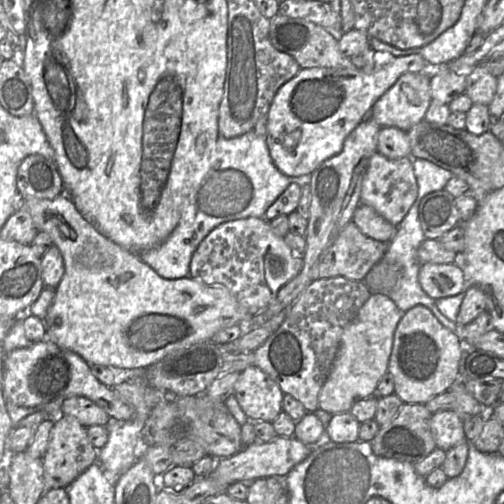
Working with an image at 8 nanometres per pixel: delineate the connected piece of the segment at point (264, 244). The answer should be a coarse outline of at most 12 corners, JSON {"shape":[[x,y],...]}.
{"shape":[[264,217],[213,229],[189,277],[254,316],[303,258]]}

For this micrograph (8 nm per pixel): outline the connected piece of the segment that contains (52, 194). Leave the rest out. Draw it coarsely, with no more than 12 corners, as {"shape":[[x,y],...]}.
{"shape":[[25,157],[17,171],[19,200],[64,194],[54,160]]}

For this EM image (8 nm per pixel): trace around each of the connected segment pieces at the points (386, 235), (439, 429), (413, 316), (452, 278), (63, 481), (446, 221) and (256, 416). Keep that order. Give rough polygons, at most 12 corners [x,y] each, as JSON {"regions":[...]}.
{"regions":[[[363,203],[352,221],[364,235],[389,242],[396,226]],[[452,410],[436,412],[431,432],[448,451],[466,440],[464,421]],[[425,306],[405,312],[388,373],[425,404],[457,381],[470,346]],[[453,263],[422,264],[418,279],[435,300],[461,293],[463,270]],[[73,416],[55,419],[42,458],[45,491],[65,489],[98,450]],[[439,190],[424,196],[419,220],[426,239],[460,223],[455,198]],[[256,365],[234,396],[252,422],[273,422],[284,393]]]}

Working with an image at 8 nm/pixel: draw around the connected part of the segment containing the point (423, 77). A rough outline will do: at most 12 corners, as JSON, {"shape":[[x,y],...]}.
{"shape":[[405,73],[368,117],[407,132],[425,118],[430,74]]}

